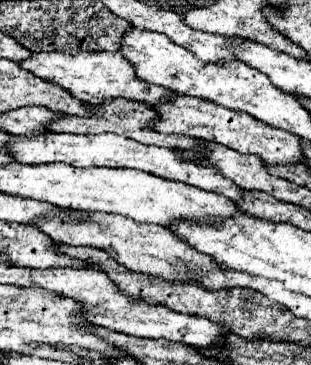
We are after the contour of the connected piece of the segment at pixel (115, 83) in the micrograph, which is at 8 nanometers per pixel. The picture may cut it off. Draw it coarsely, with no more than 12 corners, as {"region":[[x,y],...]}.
{"region":[[37,52],[21,68],[85,104],[157,104],[119,52]]}

